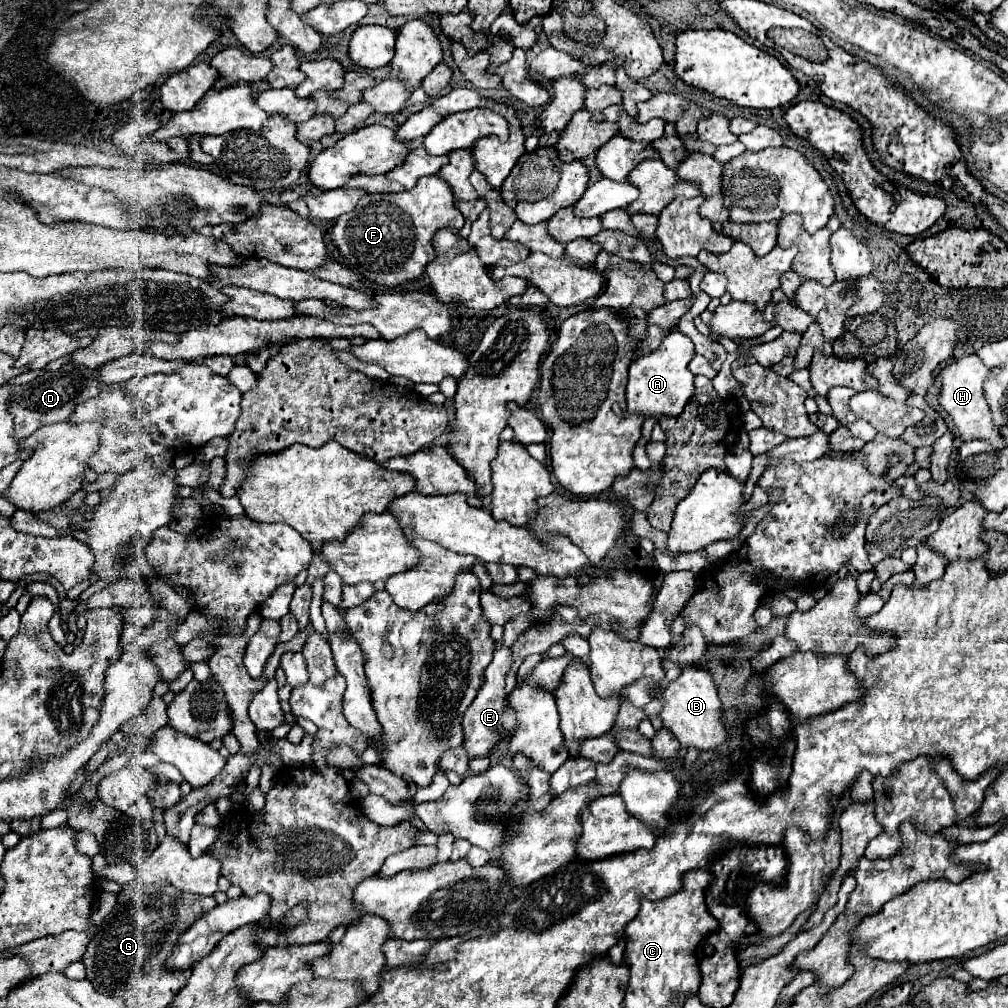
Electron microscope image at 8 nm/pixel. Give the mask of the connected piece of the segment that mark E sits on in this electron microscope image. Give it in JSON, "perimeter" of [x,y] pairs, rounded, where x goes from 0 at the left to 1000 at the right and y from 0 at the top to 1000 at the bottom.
{"perimeter":[[[493,641],[487,659],[481,663],[481,677],[479,677],[473,692],[467,696],[463,708],[459,710],[459,728],[461,728],[459,740],[463,742],[463,748],[467,748],[467,752],[485,750],[487,744],[495,736],[505,734],[505,730],[509,730],[509,726],[513,724],[511,704],[505,698],[503,688],[501,688],[501,669],[505,667],[507,659],[509,659],[509,647],[507,647],[507,643]]]}

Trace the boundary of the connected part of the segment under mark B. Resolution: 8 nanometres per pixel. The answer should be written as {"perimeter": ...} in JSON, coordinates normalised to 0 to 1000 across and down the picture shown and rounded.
{"perimeter":[[[689,661],[678,663],[676,671],[672,675],[664,677],[664,681],[658,687],[654,687],[652,690],[660,694],[660,700],[654,708],[658,714],[658,720],[664,722],[672,730],[676,740],[680,740],[680,742],[689,740],[691,744],[701,746],[721,734],[717,700],[715,700],[707,671],[701,663],[689,663]]]}

